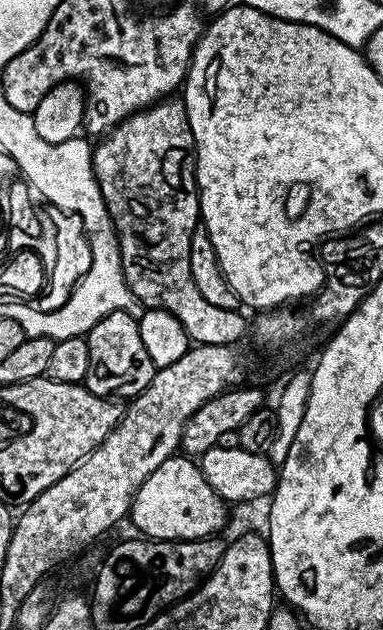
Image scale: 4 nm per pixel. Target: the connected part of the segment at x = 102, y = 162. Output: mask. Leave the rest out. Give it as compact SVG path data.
M167 97L142 111L135 111L101 136L93 153L94 176L100 185L110 220L118 232L122 272L130 292L147 308L161 309L175 315L180 325L184 325L191 344L241 344L242 334L248 331L248 319L246 323L241 310L225 311L216 309L216 305L208 305L208 301L200 297L196 281L192 281L192 269L188 269L188 245L192 241L192 233L200 226L200 212L194 134L188 121L185 102L178 97Z

